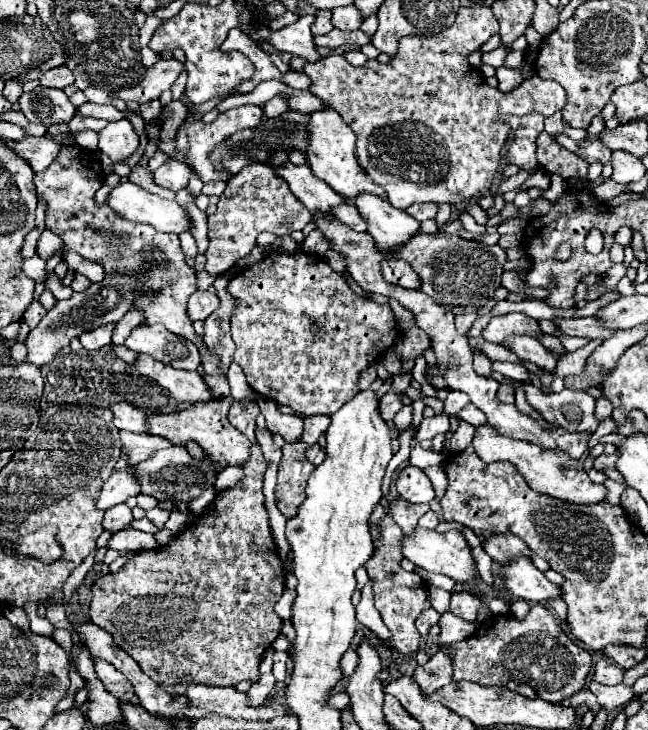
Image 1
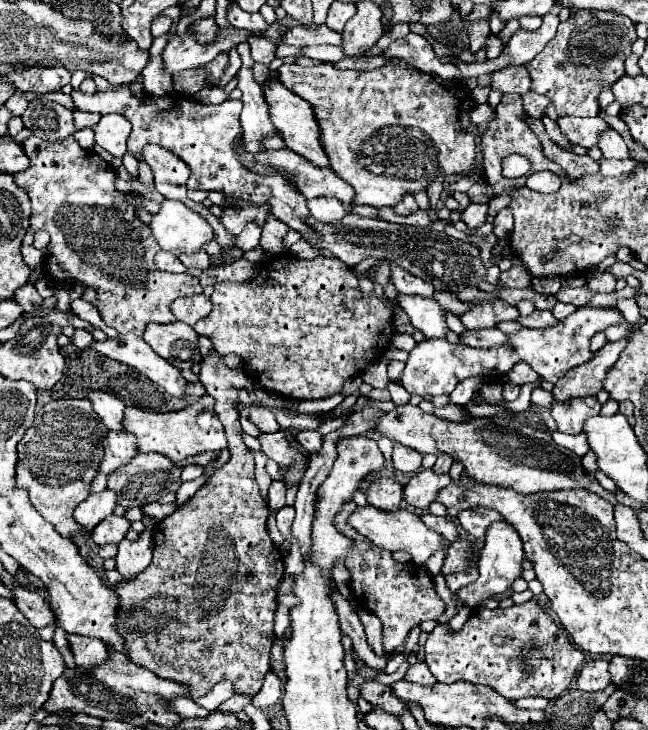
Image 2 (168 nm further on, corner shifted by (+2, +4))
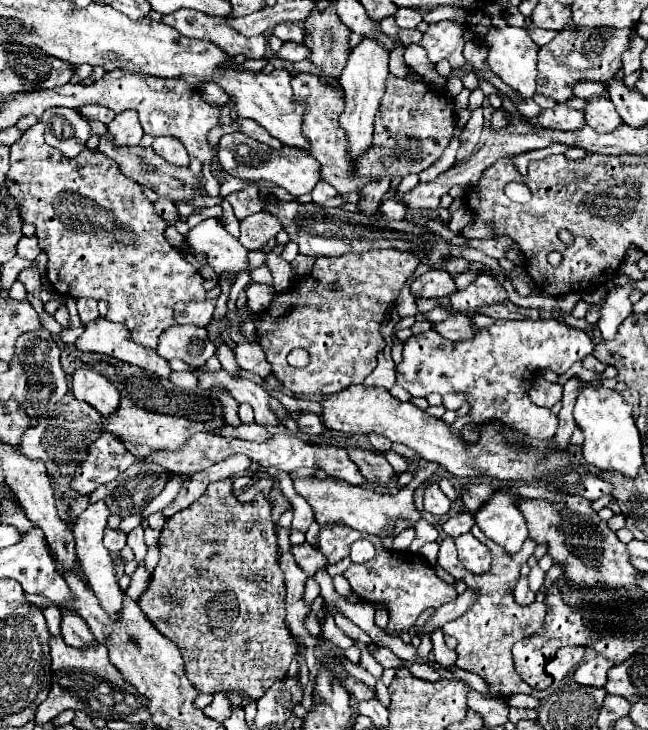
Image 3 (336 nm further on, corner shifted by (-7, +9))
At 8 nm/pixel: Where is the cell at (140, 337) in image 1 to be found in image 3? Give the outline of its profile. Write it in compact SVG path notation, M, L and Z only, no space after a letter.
M177 324L161 334L157 354L163 358L179 358L191 366L205 366L215 354L215 344L207 338L205 328Z

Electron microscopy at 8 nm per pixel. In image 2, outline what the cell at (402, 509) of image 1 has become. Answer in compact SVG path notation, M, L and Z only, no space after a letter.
M388 477L374 479L374 485L368 489L368 503L382 511L398 511L402 507L402 485Z

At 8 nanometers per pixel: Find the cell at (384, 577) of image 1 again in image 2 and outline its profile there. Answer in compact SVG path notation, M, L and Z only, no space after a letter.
M353 500L346 501L336 517L336 527L344 535L348 535L356 541L356 549L346 559L346 567L350 569L350 587L352 587L356 601L364 609L372 611L382 621L384 647L390 655L394 655L398 651L398 647L402 647L406 643L408 633L416 623L422 623L426 619L438 619L444 613L444 603L436 595L432 577L424 567L402 565L402 563L394 561L390 551L376 547L372 541L364 539L358 531L354 531L354 527L348 525L348 515L352 515L352 511L356 508L357 505Z

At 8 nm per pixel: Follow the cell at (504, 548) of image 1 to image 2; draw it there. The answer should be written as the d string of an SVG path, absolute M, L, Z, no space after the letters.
M474 507L462 511L458 515L458 521L468 535L472 535L478 543L484 543L484 533L488 531L488 527L496 521L504 521L504 517L500 517L496 511L488 507Z

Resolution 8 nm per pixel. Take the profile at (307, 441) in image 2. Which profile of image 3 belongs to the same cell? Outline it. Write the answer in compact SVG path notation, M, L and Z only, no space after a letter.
M305 412L301 414L297 420L297 426L299 426L299 432L303 434L309 434L309 436L315 436L315 434L321 434L325 428L321 424L321 418L317 414L311 414L311 412Z

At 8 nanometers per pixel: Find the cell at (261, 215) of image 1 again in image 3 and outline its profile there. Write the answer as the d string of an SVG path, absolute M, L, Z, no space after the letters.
M262 210L241 220L239 240L247 250L263 250L266 243L281 230L280 220Z

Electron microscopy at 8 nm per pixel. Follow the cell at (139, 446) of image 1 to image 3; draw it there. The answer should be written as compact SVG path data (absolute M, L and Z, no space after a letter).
M103 432L89 448L85 460L71 476L71 488L81 496L95 492L97 486L117 478L135 456L121 446L121 440L109 432Z

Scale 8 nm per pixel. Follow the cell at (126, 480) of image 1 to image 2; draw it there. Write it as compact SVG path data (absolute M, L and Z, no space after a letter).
M100 491L100 493L92 493L86 501L82 501L76 509L74 509L74 519L88 527L94 529L104 517L108 517L116 507L116 495L114 491Z

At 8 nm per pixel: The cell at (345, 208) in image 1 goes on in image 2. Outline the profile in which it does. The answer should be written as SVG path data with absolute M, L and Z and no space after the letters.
M332 197L310 199L308 201L308 209L310 209L310 215L314 219L324 221L324 223L338 223L346 215L346 211L340 205L340 201L338 199L332 199Z

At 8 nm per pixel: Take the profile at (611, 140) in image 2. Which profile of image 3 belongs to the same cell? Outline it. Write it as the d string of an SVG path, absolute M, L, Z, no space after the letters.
M593 96L587 100L587 106L583 108L585 122L597 130L597 132L611 132L621 124L621 116L617 114L613 102L605 96Z

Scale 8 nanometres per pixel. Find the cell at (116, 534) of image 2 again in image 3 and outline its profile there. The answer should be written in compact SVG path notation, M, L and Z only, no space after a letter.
M105 528L105 538L103 538L103 544L109 552L121 552L121 548L125 546L125 540L127 536L119 530L111 530L111 528Z

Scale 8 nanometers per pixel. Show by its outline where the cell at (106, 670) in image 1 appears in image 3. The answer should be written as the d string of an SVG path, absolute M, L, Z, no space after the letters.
M61 610L61 636L71 646L85 646L95 642L87 622L75 610Z

